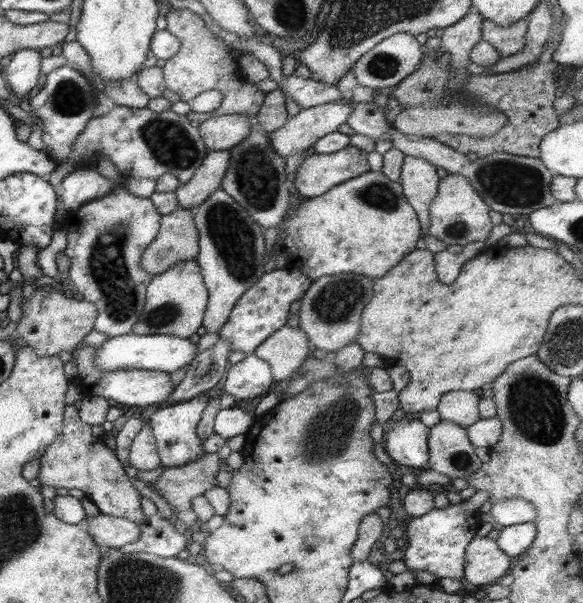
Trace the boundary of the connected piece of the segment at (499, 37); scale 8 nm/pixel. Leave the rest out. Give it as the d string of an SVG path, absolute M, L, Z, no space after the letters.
M524 17L514 22L514 24L510 24L510 26L498 26L490 20L482 20L480 39L491 44L503 58L522 49L526 31L527 19Z

